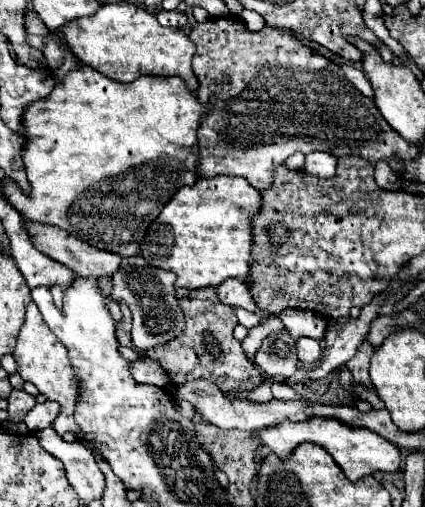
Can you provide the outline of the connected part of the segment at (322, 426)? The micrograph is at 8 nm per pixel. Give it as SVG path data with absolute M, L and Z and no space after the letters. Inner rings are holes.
M307 418L303 422L285 420L277 426L269 426L269 428L259 430L255 436L259 438L259 442L265 448L275 452L279 458L287 458L287 454L291 456L295 446L299 446L303 442L319 444L321 448L325 448L333 456L333 460L341 466L341 470L345 472L345 476L349 480L359 480L367 474L373 474L375 470L395 472L401 468L401 454L399 454L399 448L395 444L387 442L385 438L381 438L379 434L375 434L367 428L347 426L337 418Z

